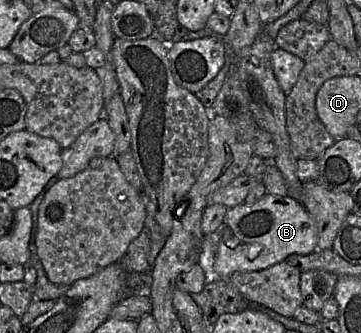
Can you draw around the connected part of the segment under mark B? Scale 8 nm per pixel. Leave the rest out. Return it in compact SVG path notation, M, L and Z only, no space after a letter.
M266 193L253 205L242 203L229 208L218 230L221 240L213 270L220 279L229 279L235 272L267 269L291 254L308 255L318 249L315 221L301 202L289 196Z

